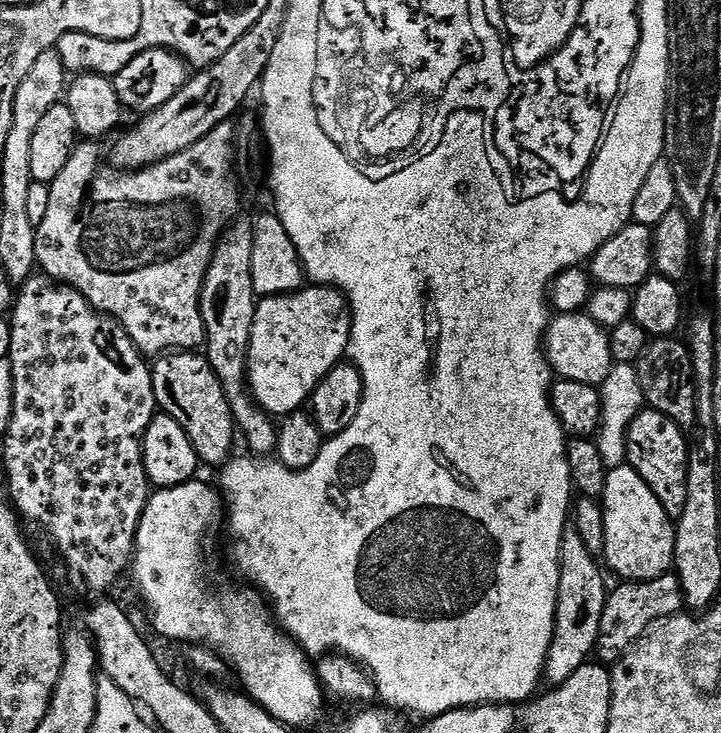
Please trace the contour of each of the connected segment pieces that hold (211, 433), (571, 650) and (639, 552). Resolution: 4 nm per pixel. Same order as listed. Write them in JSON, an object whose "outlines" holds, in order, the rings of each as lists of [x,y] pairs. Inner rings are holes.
{"outlines":[[[[176,350],[159,357],[151,365],[151,370],[152,389],[159,411],[165,416],[172,416],[178,426],[187,430],[201,465],[227,464],[233,455],[232,443],[238,440],[238,429],[230,402],[222,390],[222,382],[218,382],[218,374],[214,374],[207,355],[192,350]]],[[[574,524],[565,525],[563,541],[560,544],[559,588],[556,599],[555,630],[550,650],[544,663],[545,681],[551,687],[566,682],[595,651],[600,636],[602,611],[609,594],[605,571],[597,557],[586,549],[586,544]]],[[[614,468],[605,478],[602,503],[606,522],[602,560],[607,571],[617,572],[624,582],[669,575],[674,568],[676,524],[673,517],[666,514],[662,502],[654,498],[654,490],[642,482],[633,468]]]]}

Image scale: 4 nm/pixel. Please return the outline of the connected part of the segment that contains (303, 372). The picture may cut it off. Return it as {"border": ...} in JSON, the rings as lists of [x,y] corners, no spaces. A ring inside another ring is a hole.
{"border":[[[305,286],[298,292],[282,292],[265,296],[256,305],[254,326],[248,351],[248,387],[260,407],[273,418],[299,412],[309,403],[312,392],[335,364],[345,359],[352,333],[352,305],[336,288]]]}

